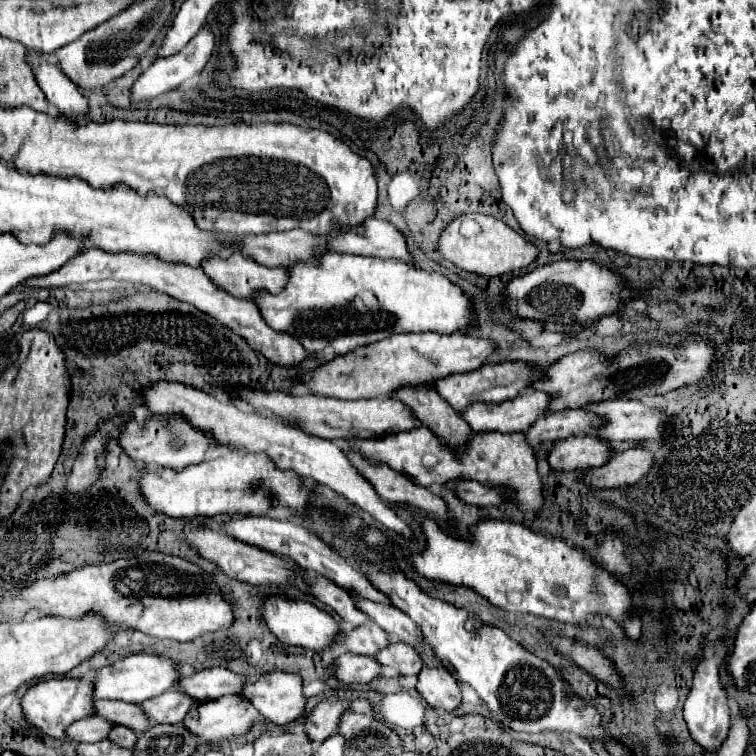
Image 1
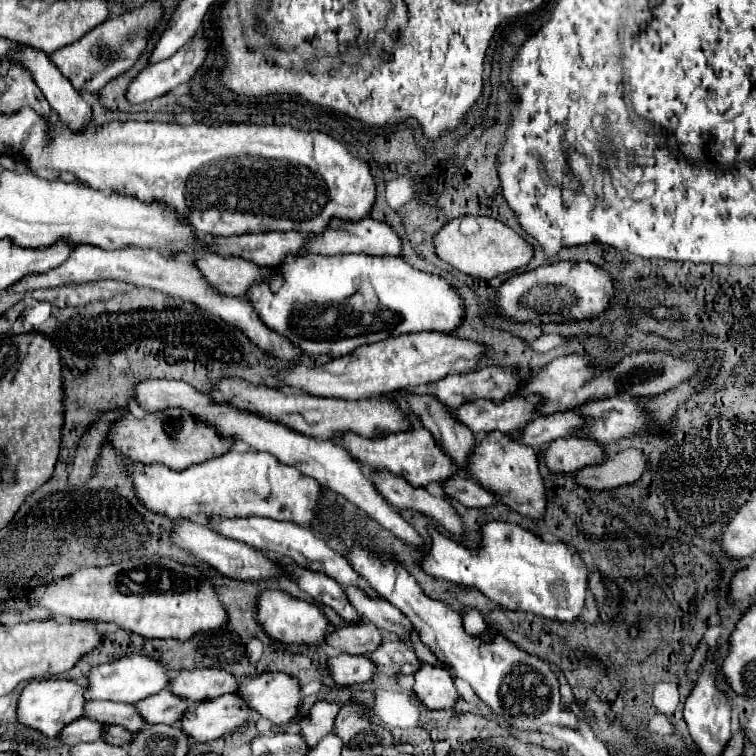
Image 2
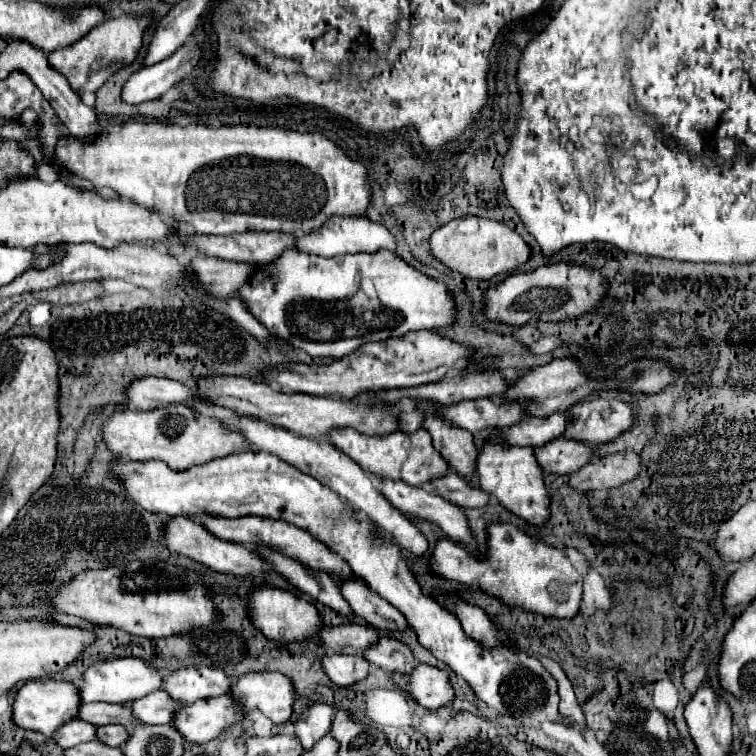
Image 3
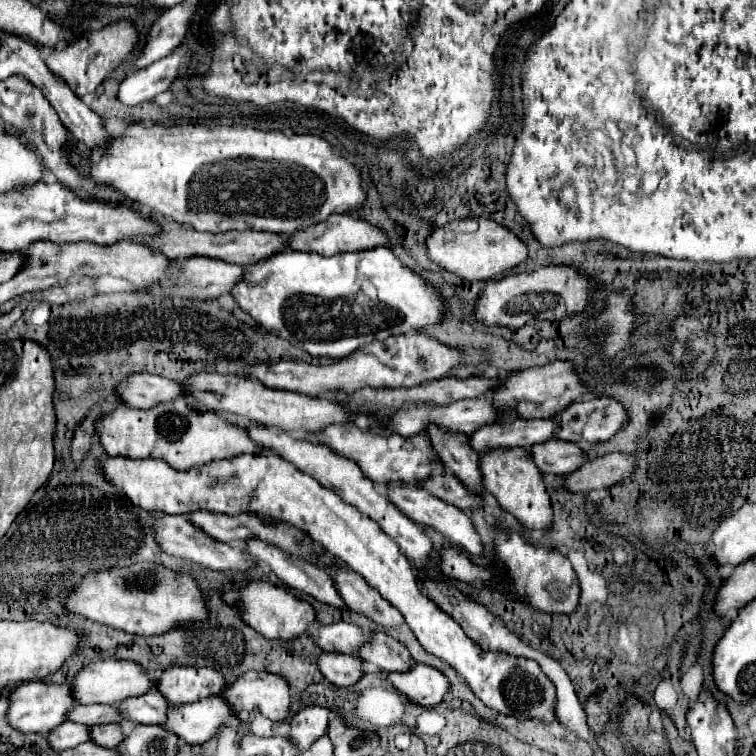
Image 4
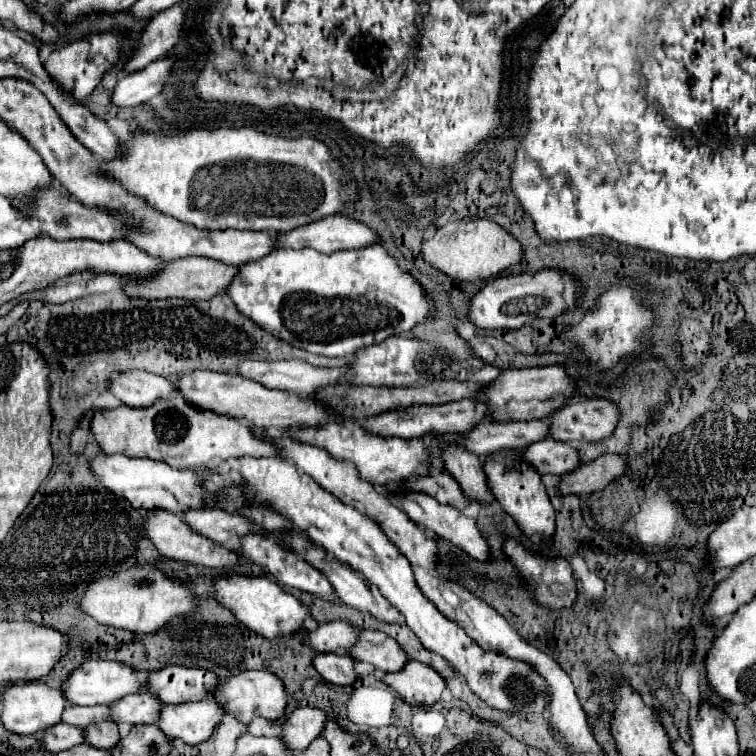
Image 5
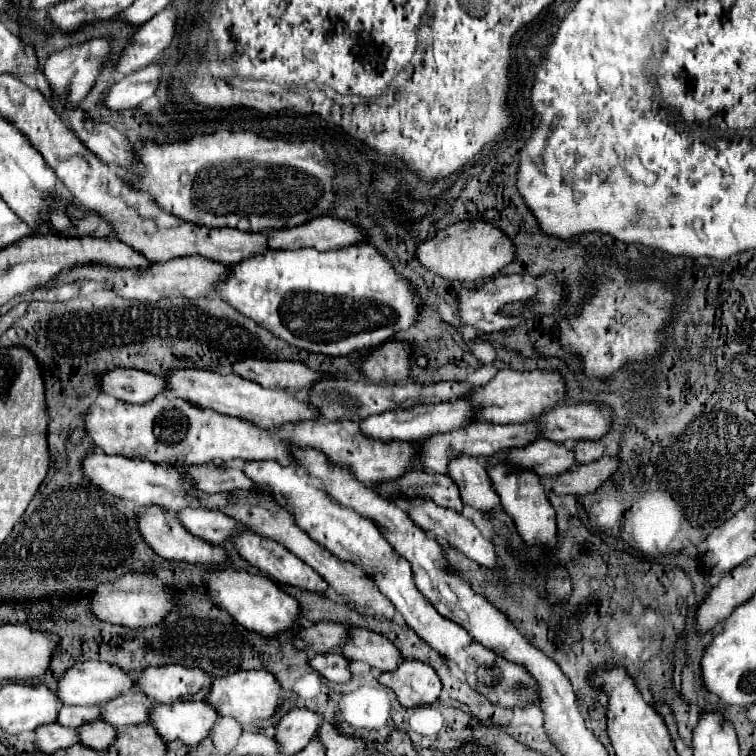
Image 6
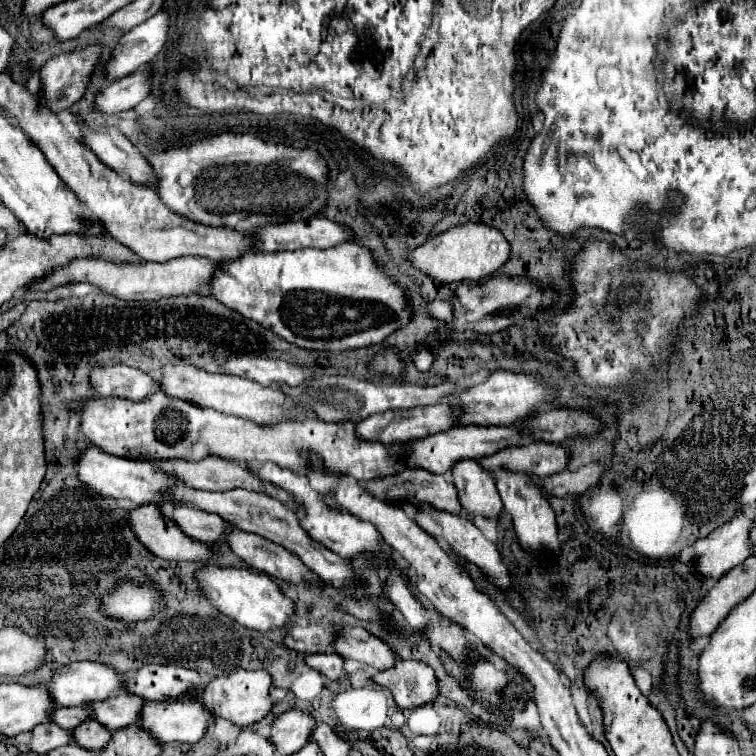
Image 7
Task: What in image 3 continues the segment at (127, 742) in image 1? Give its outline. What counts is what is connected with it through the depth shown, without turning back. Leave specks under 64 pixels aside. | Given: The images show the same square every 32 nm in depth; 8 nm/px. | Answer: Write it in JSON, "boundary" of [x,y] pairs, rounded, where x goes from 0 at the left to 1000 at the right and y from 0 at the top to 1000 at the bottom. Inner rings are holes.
{"boundary":[[[148,958],[148,960],[130,960],[127,963],[127,979],[140,984],[140,987],[156,989],[156,987],[161,987],[167,981],[167,976],[169,976],[169,971],[167,971],[164,960]]]}

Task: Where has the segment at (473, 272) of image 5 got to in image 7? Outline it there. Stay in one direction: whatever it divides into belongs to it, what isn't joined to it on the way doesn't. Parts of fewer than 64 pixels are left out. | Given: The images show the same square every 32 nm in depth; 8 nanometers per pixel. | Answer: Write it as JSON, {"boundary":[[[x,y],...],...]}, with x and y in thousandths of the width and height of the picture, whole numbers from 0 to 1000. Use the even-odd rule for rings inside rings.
{"boundary":[[[614,296],[614,299],[595,302],[587,310],[569,315],[566,320],[545,331],[545,336],[540,339],[540,347],[550,357],[582,373],[614,373],[614,370],[632,373],[646,362],[656,360],[661,352],[667,352],[672,339],[675,339],[675,325],[656,302],[648,302],[640,296]]]}

